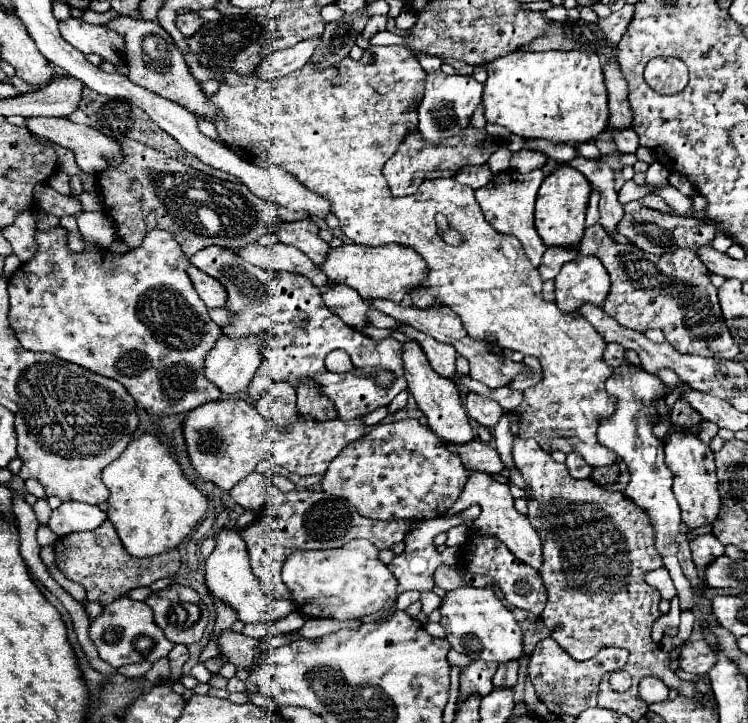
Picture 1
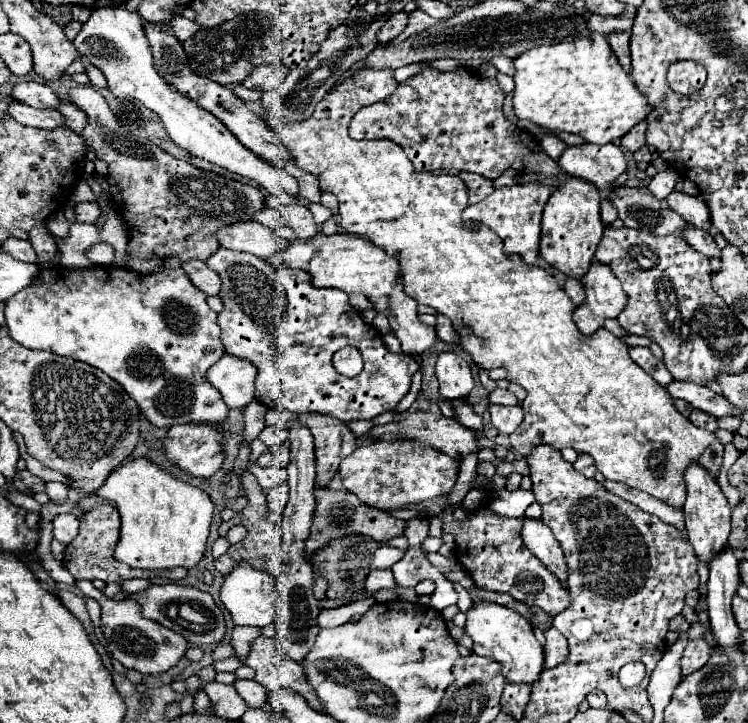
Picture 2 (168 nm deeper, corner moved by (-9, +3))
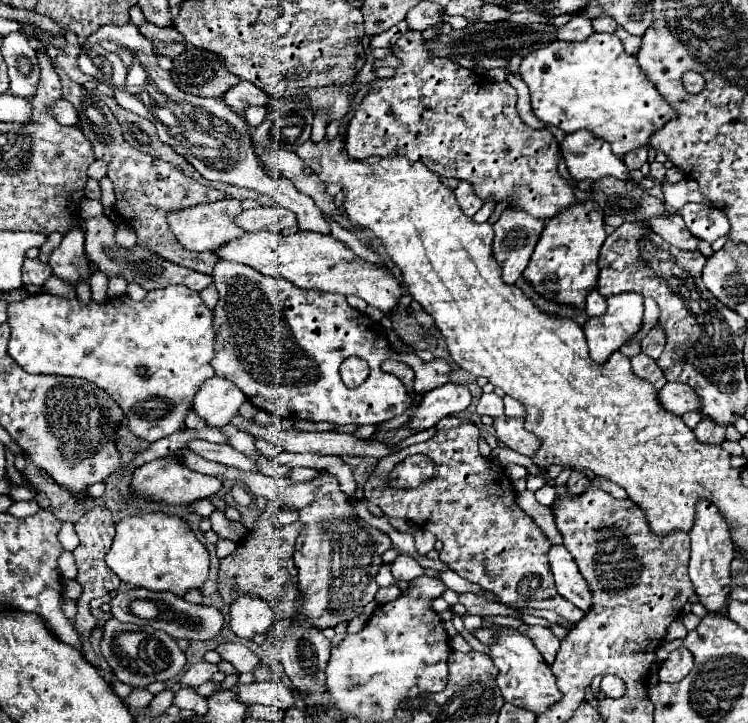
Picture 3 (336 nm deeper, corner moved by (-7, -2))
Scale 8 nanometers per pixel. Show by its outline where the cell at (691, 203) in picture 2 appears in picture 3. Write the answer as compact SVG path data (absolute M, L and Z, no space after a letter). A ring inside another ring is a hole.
M688 203L682 207L682 217L686 221L688 231L698 237L704 239L708 243L724 237L728 233L728 217L724 217L724 213L716 207L704 205L704 203Z

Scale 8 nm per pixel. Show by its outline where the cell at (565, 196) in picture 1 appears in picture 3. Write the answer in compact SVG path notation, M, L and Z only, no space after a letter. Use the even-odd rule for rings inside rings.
M588 199L574 207L562 209L560 215L546 223L542 237L532 253L532 261L528 263L528 269L522 273L522 277L536 289L538 295L552 303L584 307L586 295L596 289L600 273L598 253L604 239L604 211L596 201Z

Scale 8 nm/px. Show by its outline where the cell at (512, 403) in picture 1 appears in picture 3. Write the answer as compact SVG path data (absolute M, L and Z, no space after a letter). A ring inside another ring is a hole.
M484 393L480 397L480 403L478 403L476 411L478 411L480 417L488 415L488 417L496 419L496 417L504 415L504 403L502 403L502 399L496 393Z

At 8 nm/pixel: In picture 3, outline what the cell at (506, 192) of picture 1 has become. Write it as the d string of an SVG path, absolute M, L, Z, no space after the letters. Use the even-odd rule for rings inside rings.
M506 209L494 223L492 253L502 269L504 283L512 285L526 269L542 225L542 219L532 219L528 213L514 209Z

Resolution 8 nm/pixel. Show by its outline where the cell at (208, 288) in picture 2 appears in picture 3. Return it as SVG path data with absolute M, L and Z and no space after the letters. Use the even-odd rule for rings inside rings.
M106 215L94 217L94 219L86 219L84 225L86 225L86 255L96 265L96 269L106 273L108 277L124 277L126 283L136 283L144 291L162 289L162 287L174 285L174 283L186 285L188 289L194 289L194 291L202 291L202 289L206 289L212 283L210 275L204 275L204 273L198 273L198 271L174 265L172 261L156 257L154 253L150 253L142 245L134 245L130 249L124 249L122 245L118 245L114 241L116 225Z

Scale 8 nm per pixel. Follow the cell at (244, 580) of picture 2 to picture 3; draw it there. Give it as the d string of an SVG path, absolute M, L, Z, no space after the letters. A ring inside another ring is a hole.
M242 595L236 599L236 603L232 603L230 607L230 629L234 631L236 637L240 639L252 639L254 635L264 635L270 631L270 625L274 623L274 611L270 609L270 605L266 601L262 601L260 597L250 597L250 595Z

